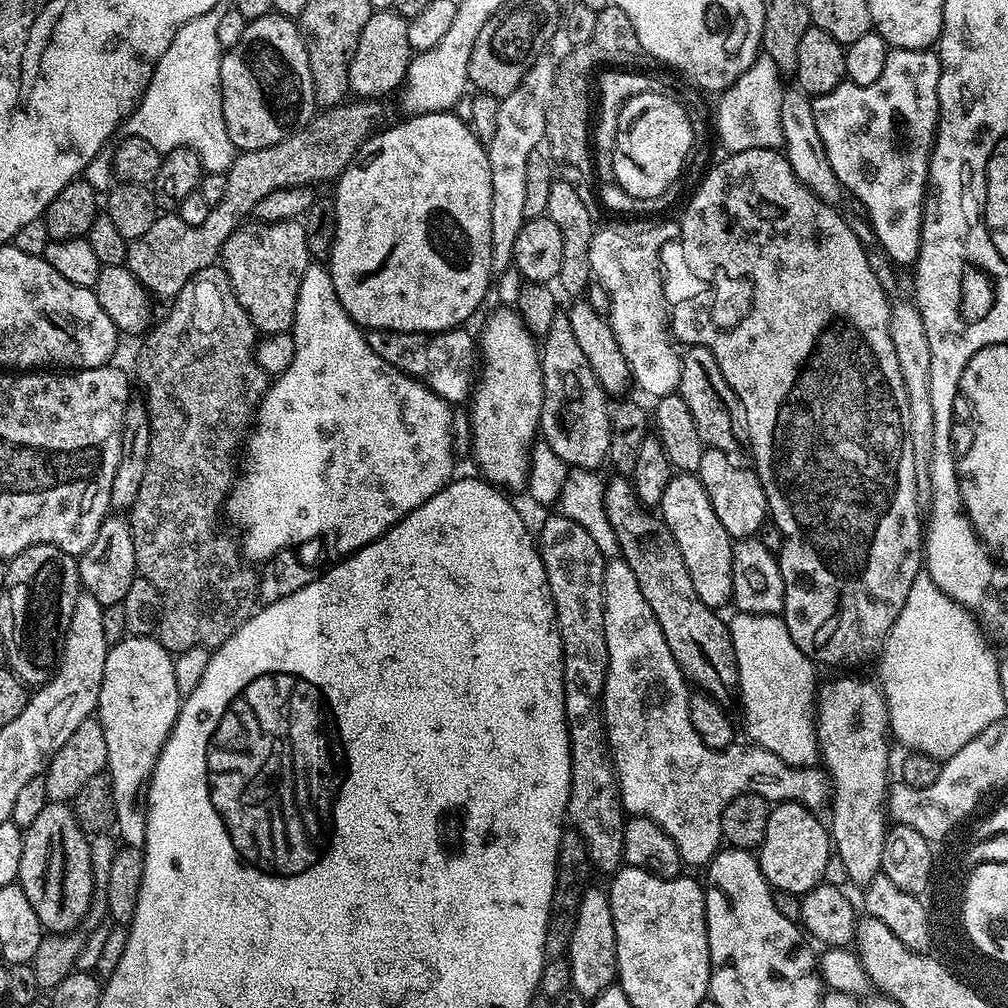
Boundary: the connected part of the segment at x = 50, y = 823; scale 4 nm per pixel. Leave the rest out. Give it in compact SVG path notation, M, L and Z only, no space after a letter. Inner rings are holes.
M49 802L34 818L32 825L25 831L22 846L22 870L19 886L26 890L26 898L30 898L30 906L34 906L34 914L38 914L38 922L49 933L70 934L81 923L85 923L88 907L92 904L94 885L92 882L92 846L89 837L78 826L71 807L68 804Z

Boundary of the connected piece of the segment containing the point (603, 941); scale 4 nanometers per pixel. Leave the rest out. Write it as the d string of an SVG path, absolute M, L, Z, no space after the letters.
M589 886L584 889L584 897L578 908L578 918L574 922L574 934L568 943L566 953L572 974L571 991L578 993L589 1002L596 999L602 990L613 987L618 980L618 954L614 934L614 914L610 910L608 893L603 887Z

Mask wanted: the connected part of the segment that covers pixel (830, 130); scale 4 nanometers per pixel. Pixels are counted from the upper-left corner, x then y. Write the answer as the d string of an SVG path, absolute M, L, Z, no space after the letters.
M897 48L889 51L882 78L870 82L870 86L845 82L812 100L815 125L818 126L818 133L834 174L843 187L849 193L852 191L857 202L865 208L863 211L877 234L878 242L896 266L915 265L920 253L922 218L928 188L928 159L932 156L936 122L940 119L939 81L940 57L935 51Z

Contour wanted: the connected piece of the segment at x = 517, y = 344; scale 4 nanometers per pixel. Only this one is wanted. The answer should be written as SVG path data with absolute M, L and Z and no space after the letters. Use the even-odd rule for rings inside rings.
M508 306L497 309L485 322L484 333L478 336L482 367L470 393L472 452L480 467L479 475L489 484L501 490L523 489L532 467L532 451L538 440L544 402L541 349L519 312Z

